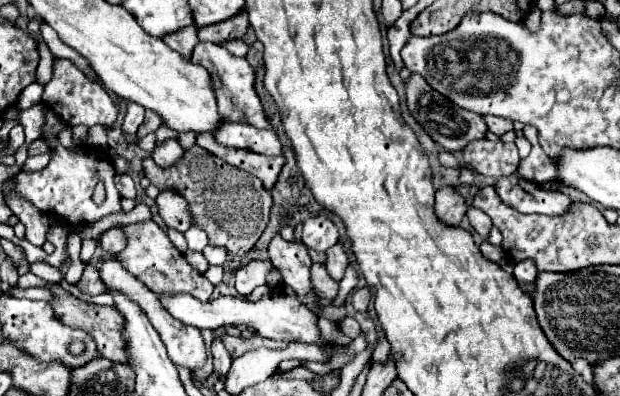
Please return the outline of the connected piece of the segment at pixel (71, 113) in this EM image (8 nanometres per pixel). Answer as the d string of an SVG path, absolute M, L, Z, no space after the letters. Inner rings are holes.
M56 59L56 67L54 67L54 77L52 81L44 87L44 95L42 95L42 103L52 109L66 125L74 127L74 125L86 125L86 127L94 127L94 125L110 125L116 121L116 107L114 101L110 97L110 93L102 87L102 83L94 83L90 81L76 65L72 65L68 59Z

